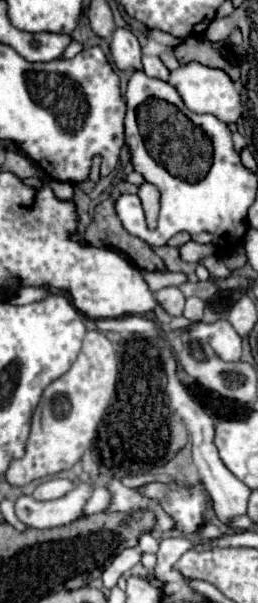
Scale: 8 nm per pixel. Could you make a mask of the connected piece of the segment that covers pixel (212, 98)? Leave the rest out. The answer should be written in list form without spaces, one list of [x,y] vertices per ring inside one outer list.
[[[191,62],[191,64],[179,66],[177,70],[171,72],[169,84],[179,92],[179,96],[183,98],[185,106],[191,112],[197,112],[197,114],[213,114],[213,116],[217,116],[225,124],[237,122],[237,118],[241,117],[240,93],[237,92],[233,80],[223,70],[207,68],[203,64]]]

